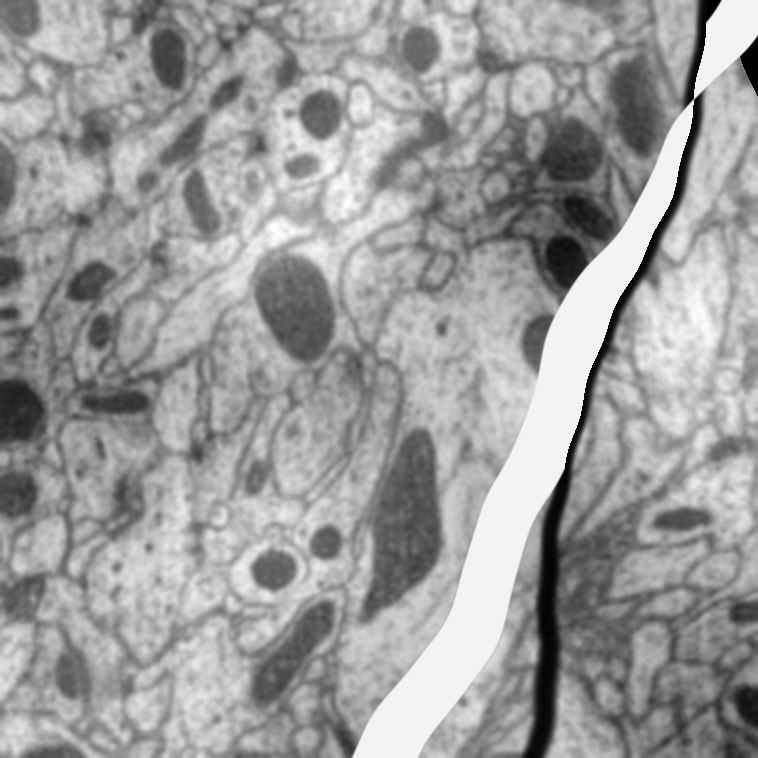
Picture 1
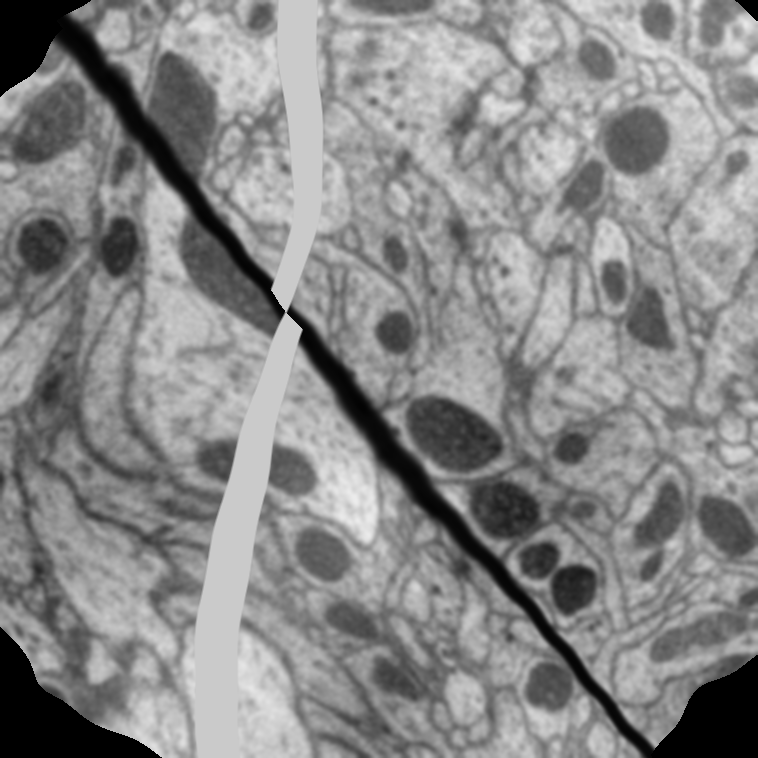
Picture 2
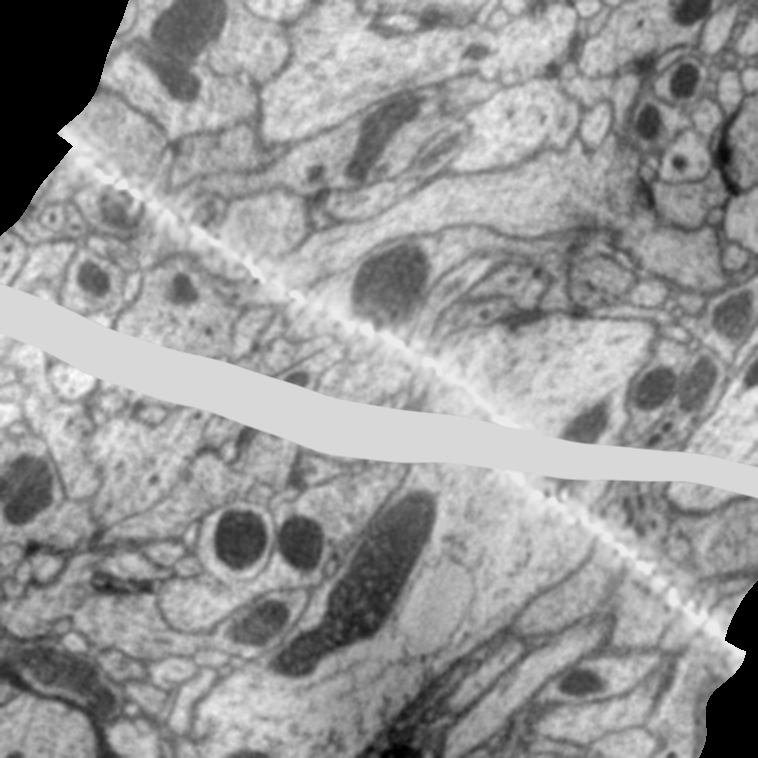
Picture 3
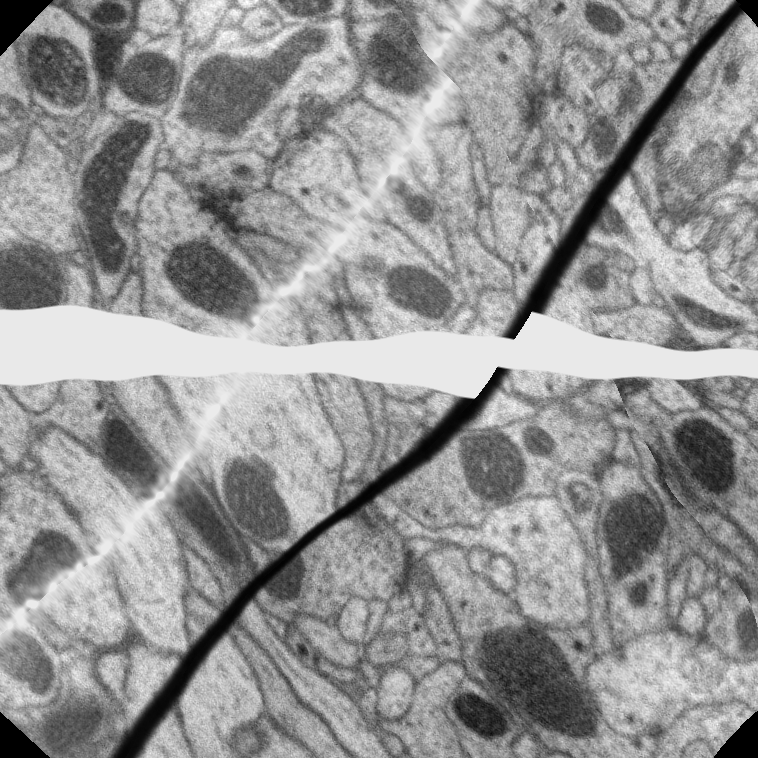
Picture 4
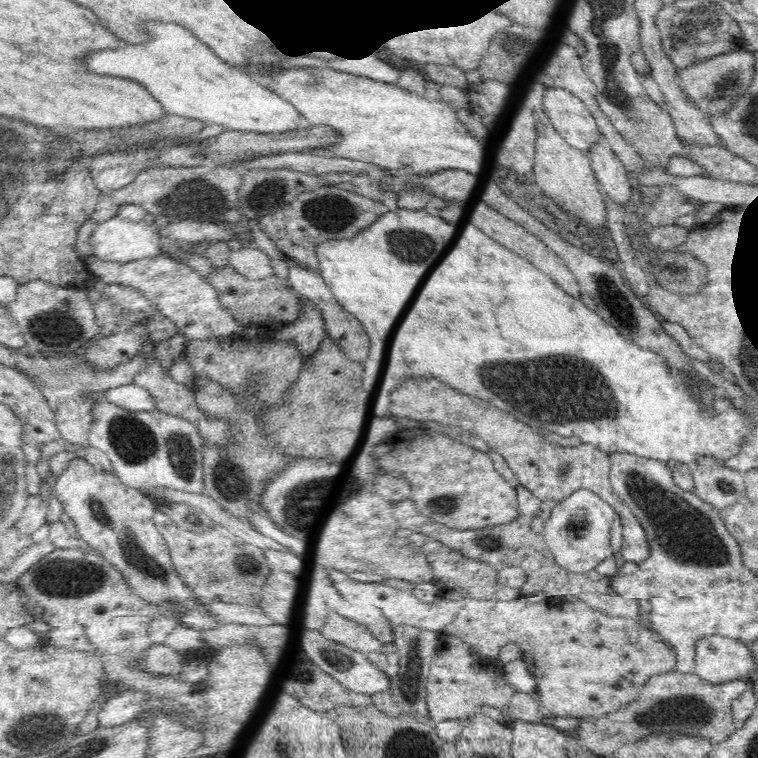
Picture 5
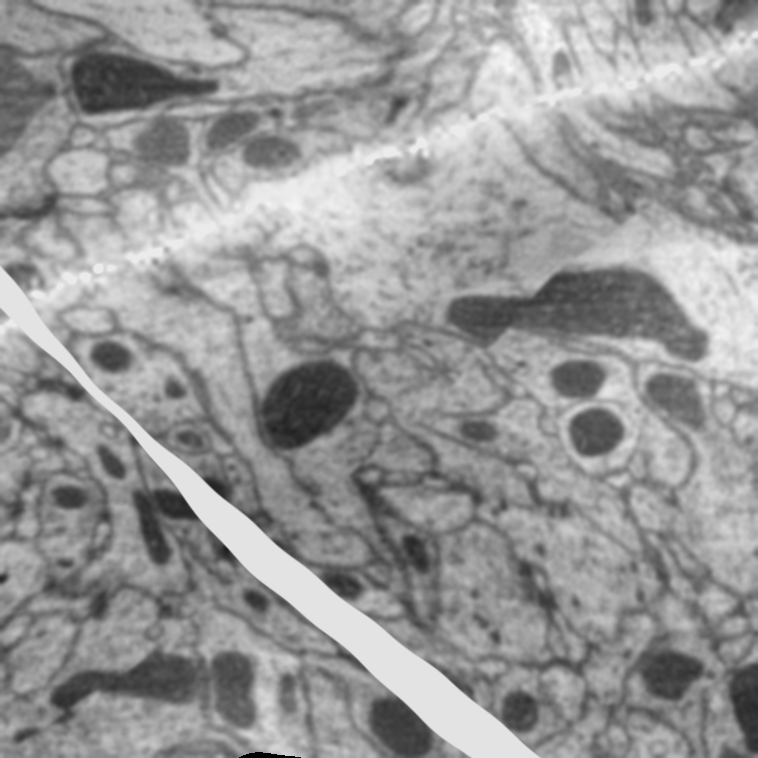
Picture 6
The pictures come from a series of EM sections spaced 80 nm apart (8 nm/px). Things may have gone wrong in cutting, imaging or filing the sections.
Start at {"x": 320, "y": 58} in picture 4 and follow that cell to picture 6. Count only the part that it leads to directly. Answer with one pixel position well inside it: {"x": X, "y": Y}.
{"x": 719, "y": 510}

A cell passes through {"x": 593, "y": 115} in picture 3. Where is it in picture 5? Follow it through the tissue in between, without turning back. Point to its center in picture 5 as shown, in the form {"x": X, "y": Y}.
{"x": 134, "y": 398}

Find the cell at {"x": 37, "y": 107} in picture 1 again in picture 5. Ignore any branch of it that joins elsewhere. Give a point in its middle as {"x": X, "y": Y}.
{"x": 174, "y": 741}

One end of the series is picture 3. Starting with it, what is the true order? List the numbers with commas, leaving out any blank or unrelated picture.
3, 6, 1, 5, 2, 4

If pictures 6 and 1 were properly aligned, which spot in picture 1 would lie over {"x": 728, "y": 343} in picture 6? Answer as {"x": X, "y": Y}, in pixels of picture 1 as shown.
{"x": 367, "y": 650}

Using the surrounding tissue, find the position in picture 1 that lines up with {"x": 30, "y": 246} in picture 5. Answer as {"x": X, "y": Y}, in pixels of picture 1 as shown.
{"x": 517, "y": 17}

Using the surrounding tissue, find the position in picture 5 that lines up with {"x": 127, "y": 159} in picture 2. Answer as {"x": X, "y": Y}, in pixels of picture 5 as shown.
{"x": 690, "y": 389}

